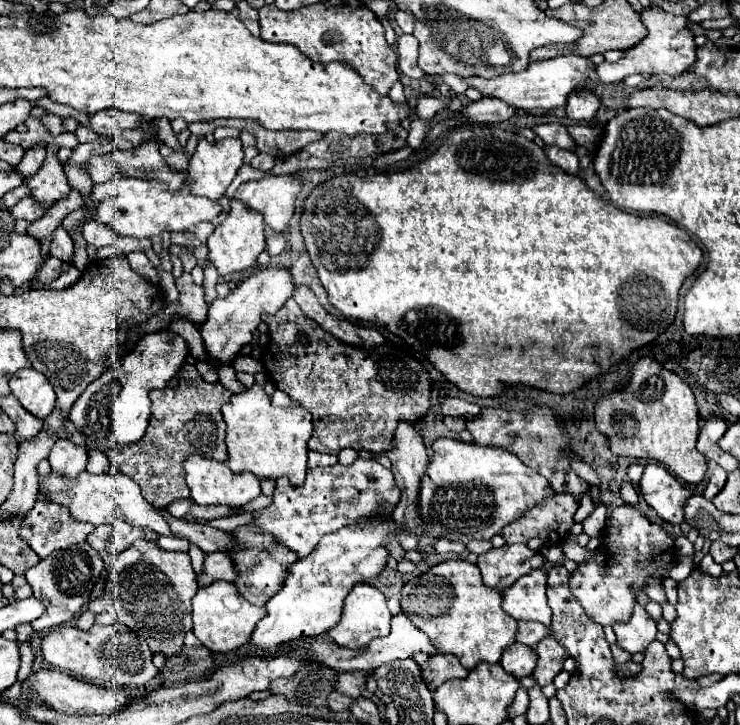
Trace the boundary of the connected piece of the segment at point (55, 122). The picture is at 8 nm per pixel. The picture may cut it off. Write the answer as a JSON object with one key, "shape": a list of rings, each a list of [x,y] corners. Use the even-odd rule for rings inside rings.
{"shape":[[[48,113],[46,117],[42,117],[42,123],[44,123],[44,127],[48,129],[50,135],[60,135],[62,131],[66,131],[64,125],[62,125],[62,117],[58,117],[58,115]]]}

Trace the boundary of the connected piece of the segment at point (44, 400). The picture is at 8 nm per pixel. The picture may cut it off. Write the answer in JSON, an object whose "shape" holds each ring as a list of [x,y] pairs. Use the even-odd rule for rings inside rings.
{"shape":[[[20,369],[10,379],[10,389],[20,405],[38,419],[46,419],[56,405],[56,393],[50,381],[36,369]]]}

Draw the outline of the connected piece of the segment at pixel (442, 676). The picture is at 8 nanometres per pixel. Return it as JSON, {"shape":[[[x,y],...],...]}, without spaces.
{"shape":[[[438,653],[438,657],[430,657],[422,665],[422,673],[426,677],[426,683],[434,691],[434,689],[438,689],[442,683],[446,683],[450,679],[464,679],[468,675],[468,669],[462,667],[456,657]]]}

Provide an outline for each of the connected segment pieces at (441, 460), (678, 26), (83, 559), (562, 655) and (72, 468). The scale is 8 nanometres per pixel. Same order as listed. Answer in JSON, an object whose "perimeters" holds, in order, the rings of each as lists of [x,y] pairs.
{"perimeters":[[[[438,439],[432,445],[432,457],[426,475],[422,477],[420,517],[426,523],[426,533],[432,537],[468,543],[470,539],[492,539],[502,531],[504,525],[516,521],[518,513],[544,503],[552,495],[552,487],[540,473],[526,467],[522,461],[518,461],[518,457],[506,453],[504,449],[484,449],[476,443],[470,445],[454,439]]],[[[646,7],[640,11],[640,19],[642,19],[644,27],[648,29],[648,35],[640,43],[636,43],[634,47],[624,51],[624,57],[618,59],[616,63],[602,61],[600,65],[596,65],[594,69],[596,69],[600,83],[618,83],[626,75],[632,75],[632,73],[640,73],[644,77],[660,75],[660,73],[682,75],[690,69],[690,65],[696,57],[696,43],[694,43],[692,31],[688,29],[688,23],[690,23],[688,17],[666,13],[660,7]]],[[[88,543],[72,545],[70,549],[62,549],[62,551],[54,551],[46,559],[42,559],[38,565],[26,569],[24,577],[30,583],[34,597],[42,601],[46,607],[46,611],[38,619],[34,619],[32,623],[34,631],[46,631],[50,627],[70,621],[80,611],[80,607],[90,601],[90,593],[102,569],[104,569],[104,563],[100,555]]],[[[544,637],[536,645],[536,653],[538,653],[538,665],[532,677],[540,687],[544,687],[552,683],[552,679],[562,671],[562,663],[568,655],[566,649],[562,649],[562,645],[558,645],[552,637]]],[[[66,437],[58,439],[58,445],[54,445],[54,449],[48,455],[52,471],[62,473],[66,477],[76,477],[78,473],[82,473],[86,467],[86,459],[88,459],[86,449],[74,445]]]]}

